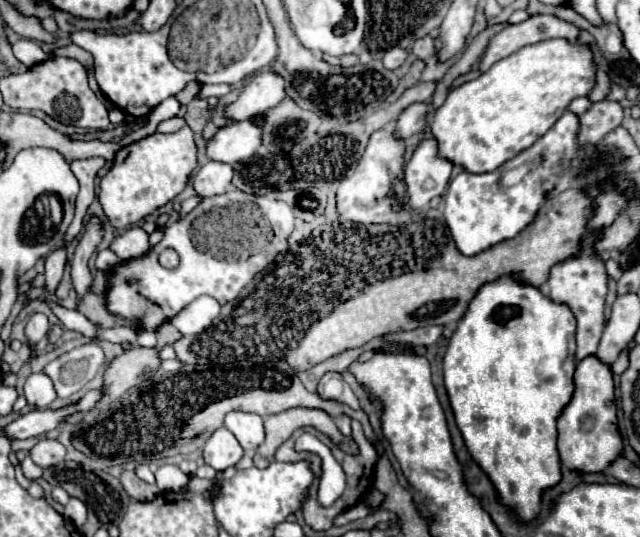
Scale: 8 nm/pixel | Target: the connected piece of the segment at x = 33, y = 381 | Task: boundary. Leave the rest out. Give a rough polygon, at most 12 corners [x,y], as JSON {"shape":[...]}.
{"shape":[[44,373],[24,383],[30,405],[46,409],[56,401],[56,389]]}

